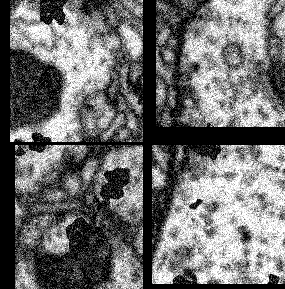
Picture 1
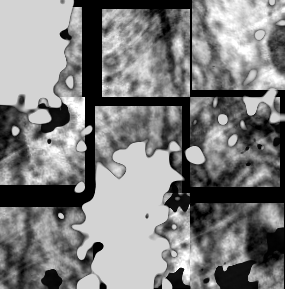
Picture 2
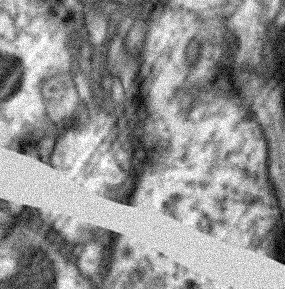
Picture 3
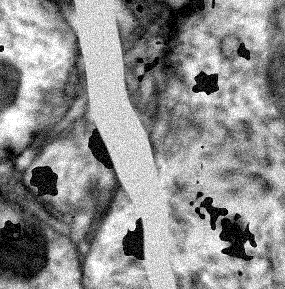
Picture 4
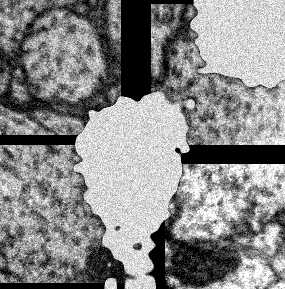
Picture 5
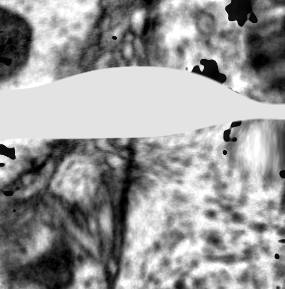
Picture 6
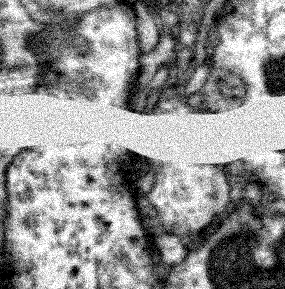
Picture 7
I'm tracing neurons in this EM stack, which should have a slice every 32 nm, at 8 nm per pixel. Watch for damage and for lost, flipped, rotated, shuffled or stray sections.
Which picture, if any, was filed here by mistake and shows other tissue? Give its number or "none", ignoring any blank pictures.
5

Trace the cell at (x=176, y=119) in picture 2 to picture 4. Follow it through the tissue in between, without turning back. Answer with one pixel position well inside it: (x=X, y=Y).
(x=148, y=89)

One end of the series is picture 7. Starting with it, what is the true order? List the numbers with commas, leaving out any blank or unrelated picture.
7, 3, 1, 4, 6, 2

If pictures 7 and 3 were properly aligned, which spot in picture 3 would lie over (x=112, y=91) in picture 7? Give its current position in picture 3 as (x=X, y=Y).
(x=163, y=106)

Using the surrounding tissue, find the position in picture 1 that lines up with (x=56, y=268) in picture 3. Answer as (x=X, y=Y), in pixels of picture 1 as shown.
(x=113, y=247)

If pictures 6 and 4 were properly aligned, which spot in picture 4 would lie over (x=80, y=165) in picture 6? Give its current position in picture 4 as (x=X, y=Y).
(x=63, y=163)

